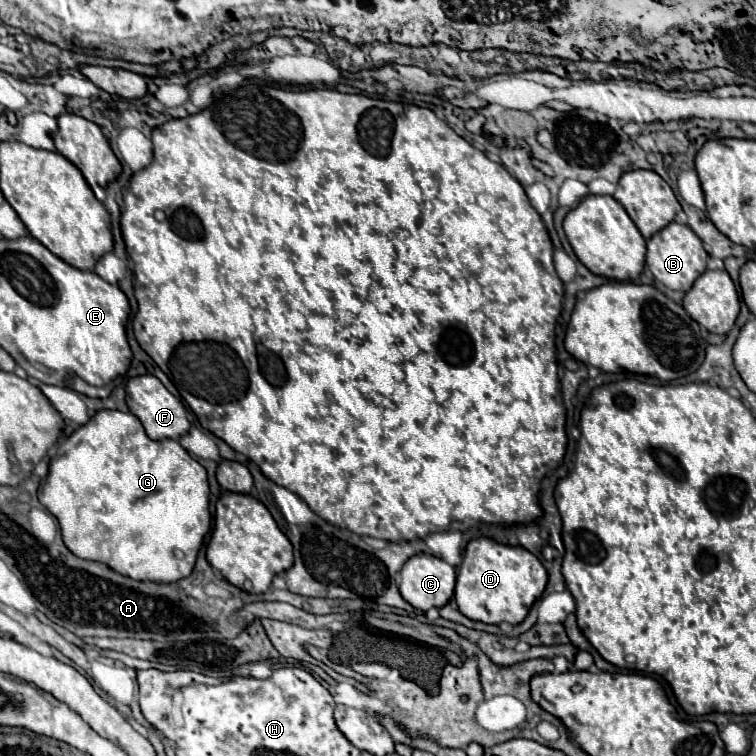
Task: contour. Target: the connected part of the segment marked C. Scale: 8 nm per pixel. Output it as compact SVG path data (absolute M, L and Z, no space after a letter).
M431 554L411 556L401 568L401 596L417 610L443 608L455 592L455 568Z

